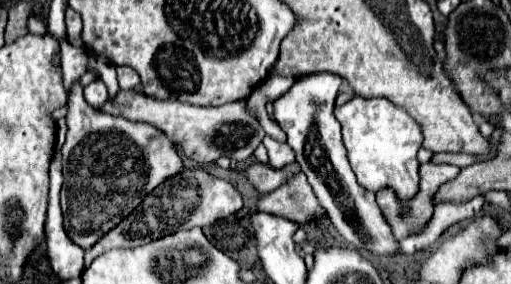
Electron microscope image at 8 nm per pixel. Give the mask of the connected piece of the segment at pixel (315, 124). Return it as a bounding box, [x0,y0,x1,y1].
[273,72,397,254]

